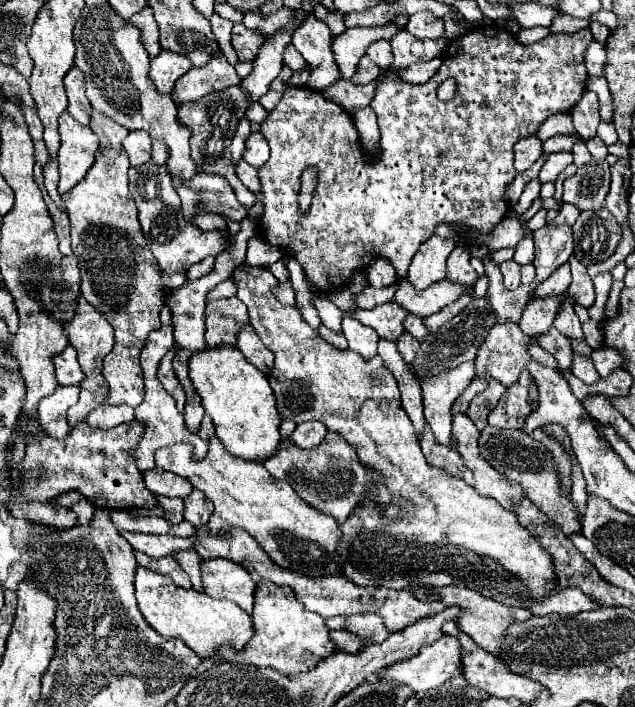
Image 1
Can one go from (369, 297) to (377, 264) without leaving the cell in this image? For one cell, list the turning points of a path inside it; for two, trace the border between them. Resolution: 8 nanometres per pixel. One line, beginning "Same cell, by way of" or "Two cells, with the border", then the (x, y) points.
Two cells, with the border (370, 285), (374, 286), (375, 288), (384, 288), (392, 286), (396, 282)

